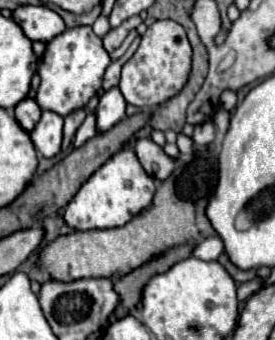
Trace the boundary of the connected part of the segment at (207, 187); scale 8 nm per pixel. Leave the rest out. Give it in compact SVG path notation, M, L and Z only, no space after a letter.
M214 143L200 147L192 161L178 163L172 175L160 183L154 201L148 209L138 213L122 229L94 229L90 233L70 233L52 241L40 253L40 265L44 265L52 279L74 281L82 277L110 277L120 279L138 265L150 261L166 249L190 241L200 241L216 235L206 217L208 199L214 195L214 179L218 175L218 149Z

